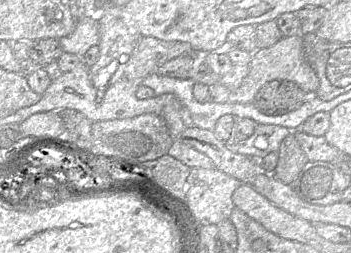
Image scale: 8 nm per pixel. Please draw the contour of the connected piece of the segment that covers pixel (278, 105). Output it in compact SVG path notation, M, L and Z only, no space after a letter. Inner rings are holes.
M275 79L257 91L252 103L267 115L282 115L301 106L310 96L292 81Z

